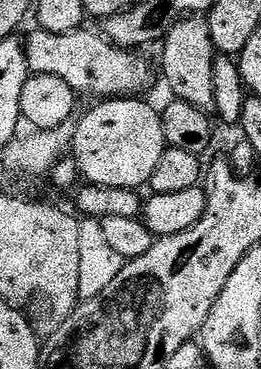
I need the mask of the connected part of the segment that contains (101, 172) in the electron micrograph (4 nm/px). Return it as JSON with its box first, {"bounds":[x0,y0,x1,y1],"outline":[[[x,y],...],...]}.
{"bounds":[71,99,167,190],"outline":[[[145,99],[98,100],[97,106],[87,110],[81,122],[76,122],[71,155],[79,163],[81,176],[88,184],[140,190],[148,186],[151,175],[155,175],[155,166],[163,159],[167,147],[163,123],[160,112],[141,100]]]}

